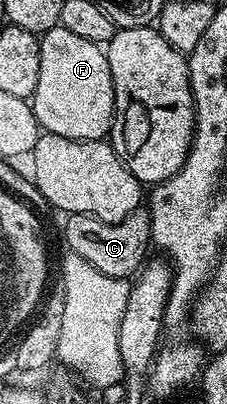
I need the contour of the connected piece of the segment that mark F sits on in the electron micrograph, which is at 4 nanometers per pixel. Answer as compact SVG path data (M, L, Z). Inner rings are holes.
M58 26L42 33L39 49L41 74L37 74L33 107L40 129L61 138L104 139L115 119L115 91L106 51Z

